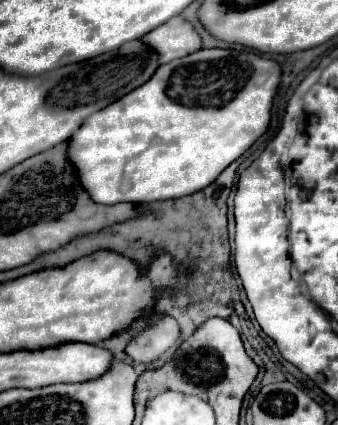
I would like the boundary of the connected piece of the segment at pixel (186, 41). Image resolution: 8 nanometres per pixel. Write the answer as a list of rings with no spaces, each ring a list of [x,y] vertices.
[[[173,16],[165,24],[157,26],[153,32],[143,36],[145,44],[149,44],[161,56],[161,64],[167,64],[175,58],[187,56],[201,48],[201,38],[195,28],[183,20],[181,16]]]

